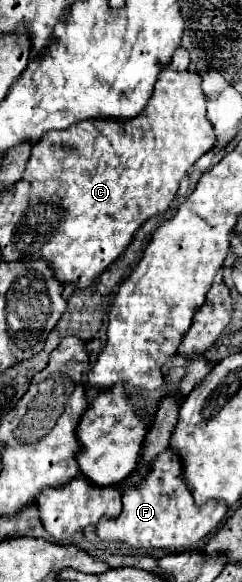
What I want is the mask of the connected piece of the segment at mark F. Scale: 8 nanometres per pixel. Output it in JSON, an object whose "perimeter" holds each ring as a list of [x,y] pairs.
{"perimeter":[[[169,449],[169,453],[153,461],[145,485],[137,485],[137,489],[123,493],[121,517],[117,517],[117,521],[97,523],[97,537],[101,541],[127,543],[131,549],[191,551],[221,523],[225,515],[225,505],[217,505],[217,501],[207,501],[203,507],[193,505],[193,497],[185,481],[181,481],[181,465],[177,465],[177,457],[173,457],[173,451]]]}

